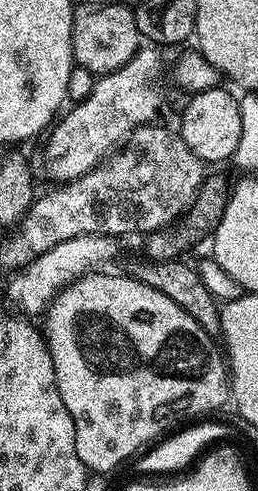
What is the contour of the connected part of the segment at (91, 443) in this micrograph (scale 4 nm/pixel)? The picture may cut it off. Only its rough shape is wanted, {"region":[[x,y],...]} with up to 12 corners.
{"region":[[69,282],[42,317],[96,475],[230,397],[170,295]]}

